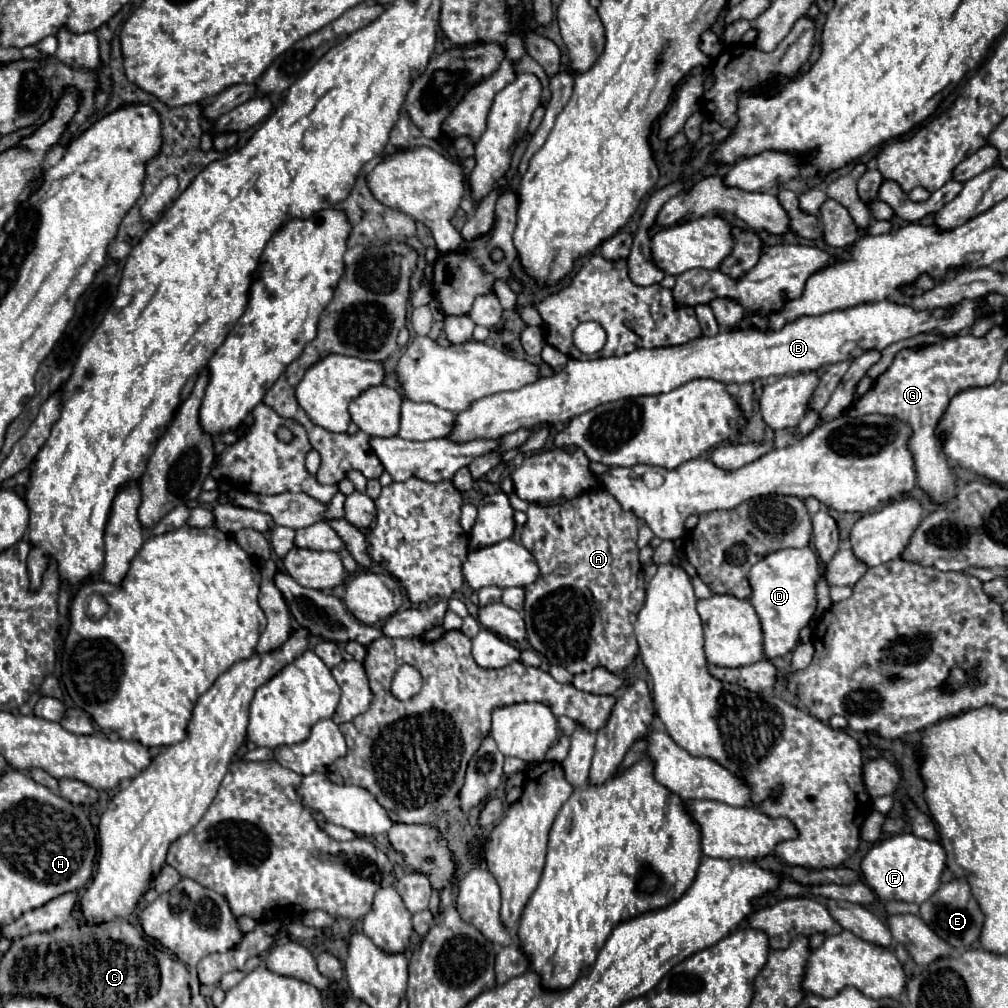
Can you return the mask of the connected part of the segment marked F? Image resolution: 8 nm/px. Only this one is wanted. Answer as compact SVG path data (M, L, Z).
M910 832L880 840L864 856L860 864L864 882L882 900L902 900L902 902L914 902L914 904L922 904L938 890L944 866L946 866L944 848L938 842L918 838Z

